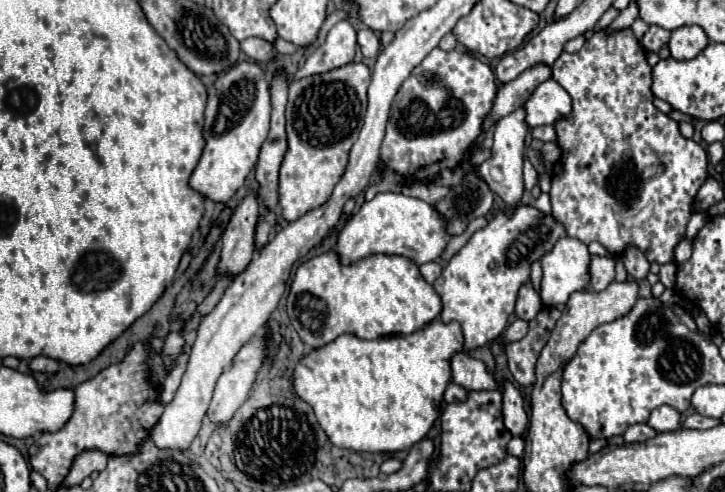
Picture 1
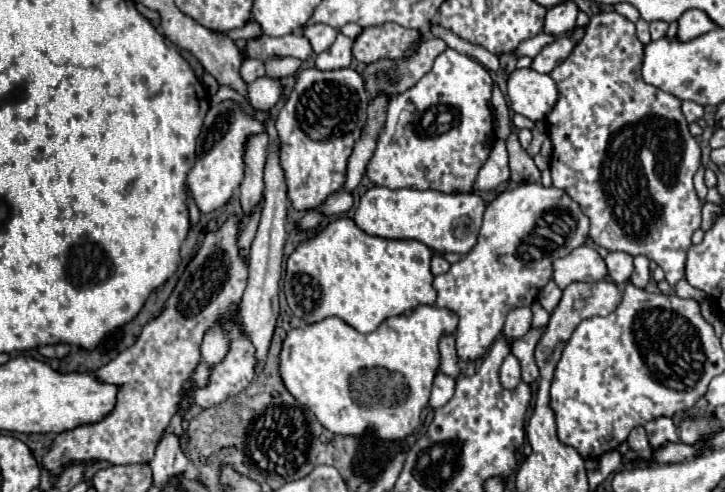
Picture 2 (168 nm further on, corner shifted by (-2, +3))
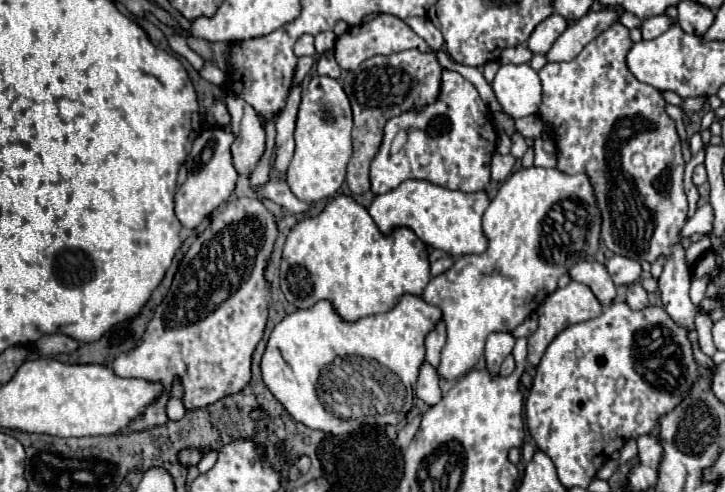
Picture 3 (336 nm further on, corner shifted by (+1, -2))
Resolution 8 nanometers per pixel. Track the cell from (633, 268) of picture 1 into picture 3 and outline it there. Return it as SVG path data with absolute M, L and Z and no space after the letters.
M633 283L627 287L627 305L635 311L641 311L649 305L647 303L647 291L639 283Z

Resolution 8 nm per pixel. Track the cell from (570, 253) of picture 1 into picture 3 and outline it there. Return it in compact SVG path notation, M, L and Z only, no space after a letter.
M583 261L583 263L577 263L575 267L571 267L569 271L571 279L591 287L593 295L599 299L599 303L603 307L611 305L615 295L617 295L617 289L611 281L611 275L607 273L605 265L601 265L599 261Z

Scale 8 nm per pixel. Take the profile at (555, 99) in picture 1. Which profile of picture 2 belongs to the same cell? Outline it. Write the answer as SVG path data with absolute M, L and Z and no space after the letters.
M532 68L514 70L508 80L508 96L512 110L534 122L542 122L558 102L556 82L548 74Z

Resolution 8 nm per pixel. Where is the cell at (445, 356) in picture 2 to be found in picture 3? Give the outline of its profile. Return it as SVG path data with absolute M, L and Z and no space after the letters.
M437 321L435 327L427 333L425 337L425 349L427 349L427 361L437 367L439 365L439 355L441 355L441 349L447 341L447 333L445 333L445 323L443 321Z

